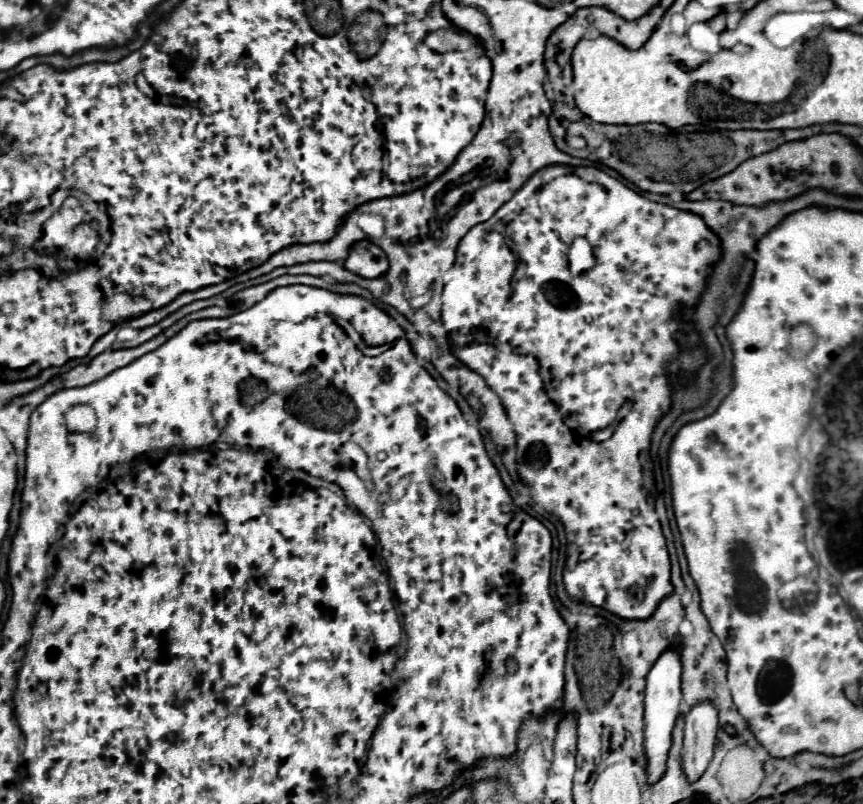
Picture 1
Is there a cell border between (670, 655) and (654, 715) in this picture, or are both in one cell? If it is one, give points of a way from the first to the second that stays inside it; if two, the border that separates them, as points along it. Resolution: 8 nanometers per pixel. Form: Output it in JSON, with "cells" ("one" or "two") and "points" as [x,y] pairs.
{"cells":"one","points":[[663,685]]}

